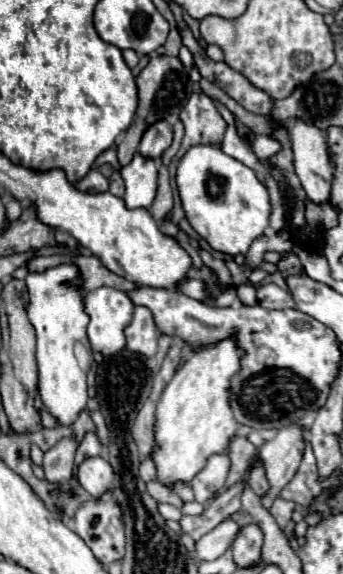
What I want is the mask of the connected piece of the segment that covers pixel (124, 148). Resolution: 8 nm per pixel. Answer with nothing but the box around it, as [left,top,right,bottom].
[118,56,188,162]

